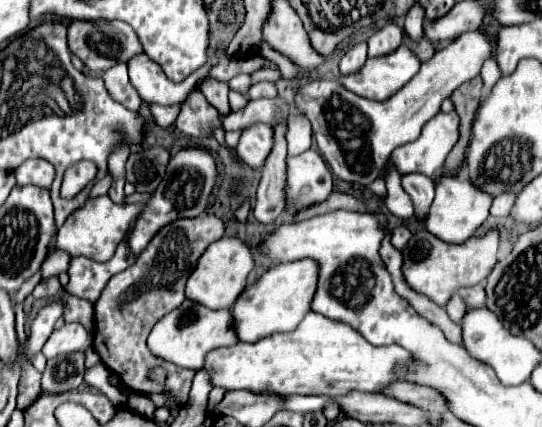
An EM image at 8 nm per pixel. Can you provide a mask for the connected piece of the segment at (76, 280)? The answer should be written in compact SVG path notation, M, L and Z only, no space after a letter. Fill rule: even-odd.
M123 250L123 260L121 258L111 258L109 262L95 262L83 256L72 257L69 270L69 282L64 287L69 294L77 298L85 298L89 302L95 302L109 282L109 278L121 270L125 270L129 264L129 254Z

